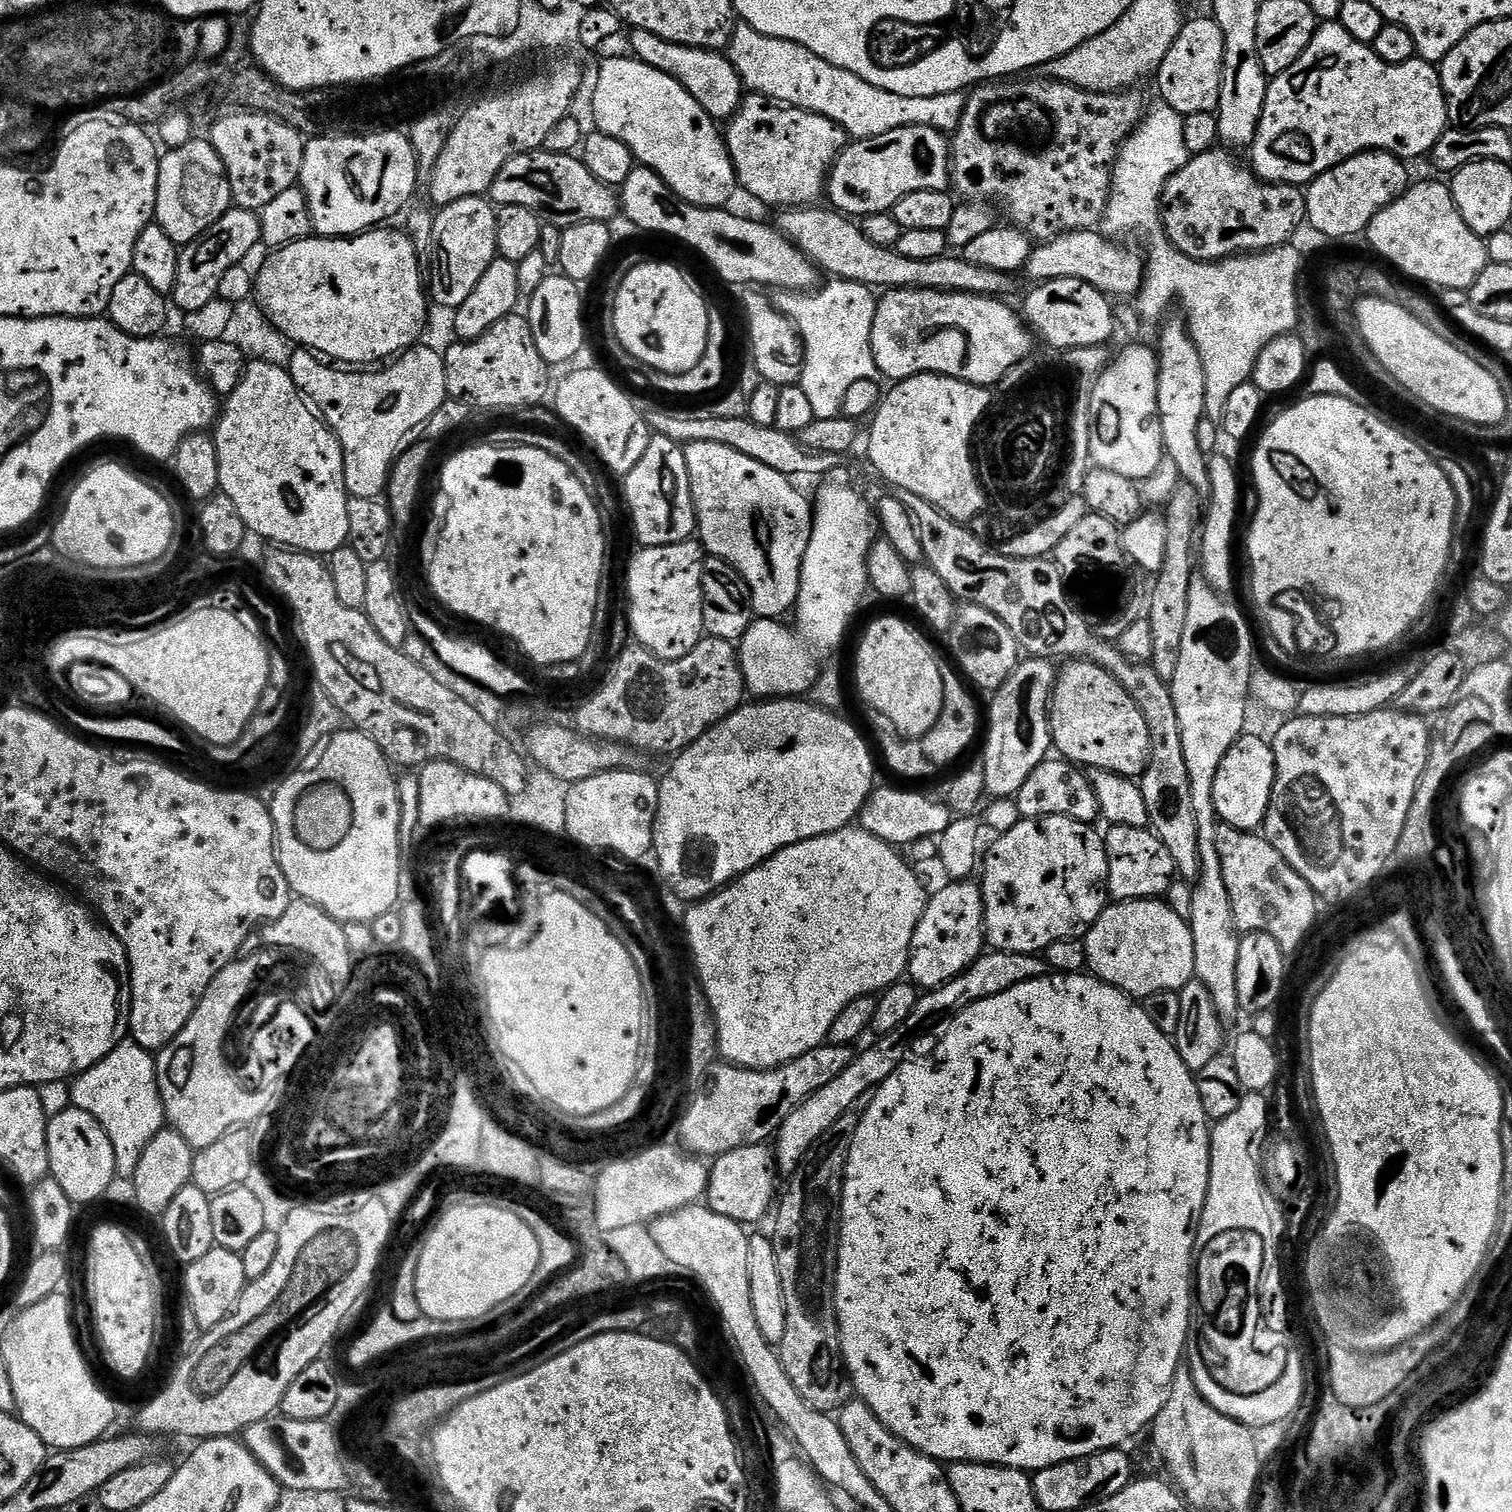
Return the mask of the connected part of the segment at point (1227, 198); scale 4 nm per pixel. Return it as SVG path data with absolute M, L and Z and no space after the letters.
M1217 146L1211 148L1206 154L1198 154L1191 157L1186 166L1182 166L1182 170L1178 170L1178 174L1171 176L1166 182L1164 193L1160 195L1160 223L1162 231L1172 245L1179 252L1186 254L1191 260L1202 260L1211 262L1213 260L1227 260L1231 257L1241 254L1255 254L1258 252L1268 252L1271 248L1282 248L1289 243L1288 240L1300 228L1300 223L1305 223L1308 207L1306 206L1306 195L1299 187L1290 184L1266 184L1261 182L1251 167L1244 166L1240 168L1240 164L1235 160L1231 151L1225 150L1223 147Z

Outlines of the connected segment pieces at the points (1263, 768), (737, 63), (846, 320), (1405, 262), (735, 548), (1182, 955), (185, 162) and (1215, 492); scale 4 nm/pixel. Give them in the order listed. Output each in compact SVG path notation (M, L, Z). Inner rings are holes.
M1242 735L1236 739L1234 746L1222 758L1222 766L1218 766L1218 774L1214 777L1214 810L1223 823L1243 832L1256 832L1266 818L1266 810L1270 806L1270 798L1276 781L1276 763L1271 743L1262 737Z
M743 22L737 23L732 31L726 55L749 93L763 96L780 106L801 108L830 118L842 126L853 141L878 138L890 134L890 130L906 126L930 126L951 134L960 125L968 105L968 96L964 92L906 98L902 94L878 90L878 86L870 86L870 82L858 78L858 74L850 74L850 70L842 70L818 58L818 54L806 50L806 46L782 38L770 38Z
M832 278L827 282L811 294L780 290L774 296L776 309L795 324L804 341L804 373L798 386L810 398L818 420L841 415L846 390L854 382L876 380L878 376L876 355L872 352L877 293L866 284L849 280Z
M1436 180L1413 183L1398 199L1390 202L1370 222L1368 244L1384 260L1389 260L1412 280L1433 284L1436 290L1453 288L1459 292L1472 287L1490 263L1485 237L1466 226L1452 197L1451 187Z
M694 442L684 444L686 466L690 470L692 497L696 503L696 527L698 539L715 559L725 560L750 586L752 610L765 620L784 618L796 606L800 593L800 571L806 554L808 539L812 533L813 505L795 488L789 477L730 450L730 446L718 446L718 442Z
M1160 898L1155 900L1121 900L1109 903L1108 907L1104 909L1104 913L1098 918L1098 922L1094 922L1094 926L1088 931L1087 936L1083 937L1083 942L1086 958L1088 959L1087 971L1095 976L1096 979L1106 982L1115 988L1121 988L1127 996L1133 998L1143 998L1150 994L1158 994L1159 992L1179 992L1196 975L1196 967L1194 966L1194 938L1192 937L1192 930L1188 926L1188 921L1178 918L1178 914L1174 914L1174 910L1170 910L1167 902Z
M193 138L187 144L169 148L160 156L155 223L170 234L177 246L194 242L233 207L232 191L222 158L207 139Z
M1213 455L1208 462L1212 501L1208 506L1206 504L1202 516L1202 531L1198 536L1198 564L1204 567L1202 579L1215 592L1228 594L1232 588L1232 531L1236 528L1236 511L1240 508L1240 480L1236 477L1235 466L1220 455Z

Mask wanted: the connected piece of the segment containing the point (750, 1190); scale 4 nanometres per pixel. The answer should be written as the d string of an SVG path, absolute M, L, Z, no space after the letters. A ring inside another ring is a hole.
M755 1144L730 1150L711 1161L706 1193L707 1207L741 1226L756 1224L768 1211L768 1215L773 1211L774 1201L778 1196L776 1176L778 1177L776 1157L771 1147Z

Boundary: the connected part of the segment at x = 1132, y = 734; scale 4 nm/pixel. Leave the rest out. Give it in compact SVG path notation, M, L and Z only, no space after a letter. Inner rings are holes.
M1083 658L1065 664L1068 665L1059 669L1048 713L1053 749L1063 759L1085 769L1101 768L1119 776L1139 777L1148 764L1150 754L1150 730L1146 730L1146 718L1142 718L1142 710L1138 710L1123 686L1098 665Z

